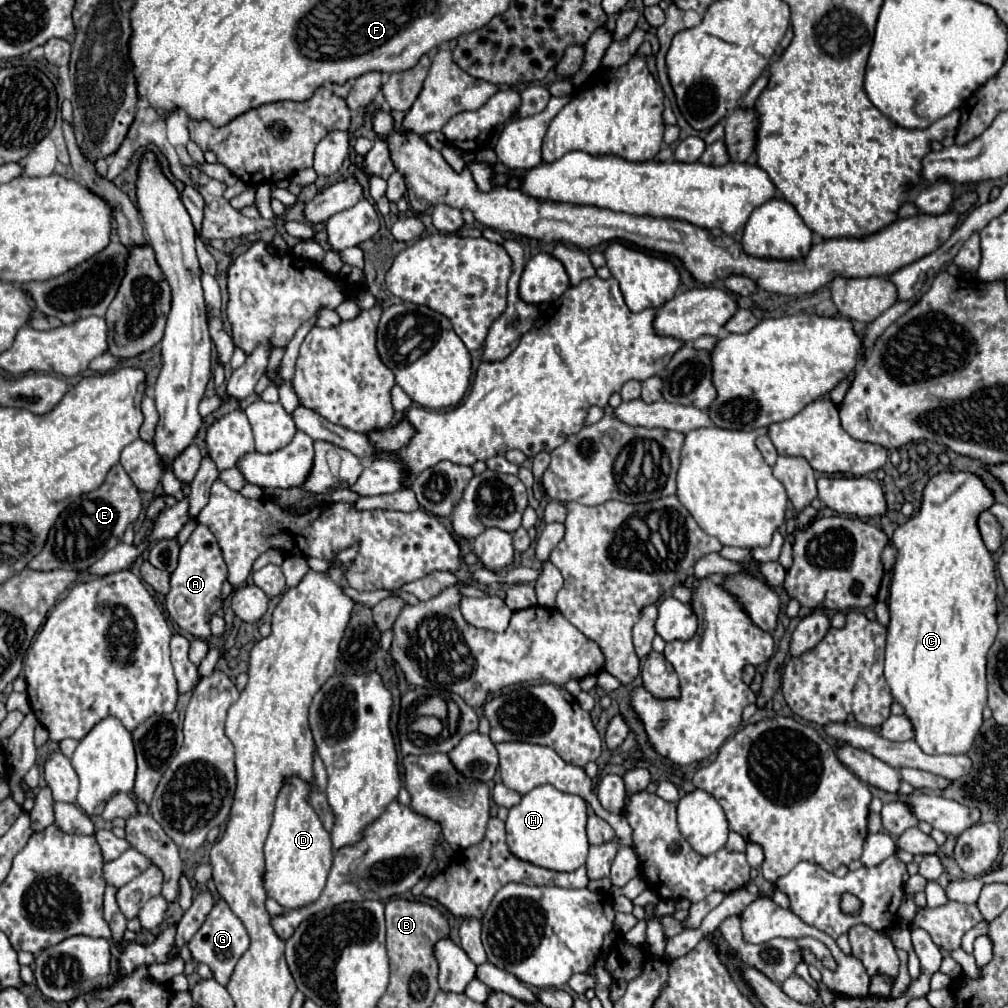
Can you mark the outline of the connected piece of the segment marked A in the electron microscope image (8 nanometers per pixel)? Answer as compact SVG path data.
M198 525L190 539L180 549L180 563L178 569L170 577L170 591L166 595L166 611L168 615L184 627L188 633L200 639L208 639L210 631L210 617L222 607L220 589L226 579L226 565L216 543L216 537L210 533L208 527Z

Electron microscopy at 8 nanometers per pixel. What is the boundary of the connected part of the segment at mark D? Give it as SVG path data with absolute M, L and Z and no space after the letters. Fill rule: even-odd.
M296 777L282 787L276 799L274 823L264 845L266 855L264 885L268 897L276 899L286 911L294 911L314 903L320 897L332 867L330 833L322 827L318 815L308 805L308 793L310 785Z

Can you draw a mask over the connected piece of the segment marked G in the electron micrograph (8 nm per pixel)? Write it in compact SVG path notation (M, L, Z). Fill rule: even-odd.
M220 899L216 901L214 909L210 911L210 915L206 917L204 925L198 929L198 933L188 941L188 947L190 947L190 953L192 953L192 959L196 963L206 963L212 973L214 973L214 979L220 983L220 985L226 985L232 971L234 971L234 965L236 961L242 957L242 953L248 949L250 945L250 939L248 939L248 933L242 925L242 921L232 913L232 909Z

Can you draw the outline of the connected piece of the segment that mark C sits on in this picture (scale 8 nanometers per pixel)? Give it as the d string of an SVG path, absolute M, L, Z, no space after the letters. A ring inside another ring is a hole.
M942 471L934 475L922 495L922 505L916 515L908 519L908 523L900 525L894 531L892 543L898 551L896 555L896 565L892 569L892 585L890 585L890 599L888 599L888 609L890 609L890 625L888 625L888 639L886 639L886 665L884 665L884 677L892 689L892 697L896 703L900 703L906 709L908 719L912 721L916 729L916 743L924 753L936 755L936 753L966 753L972 747L972 741L976 733L980 731L982 725L982 709L986 707L986 655L996 639L998 633L998 623L996 623L996 561L992 559L992 553L986 549L980 529L978 529L978 517L980 513L988 511L994 505L994 493L984 485L984 481L976 473L968 471Z

